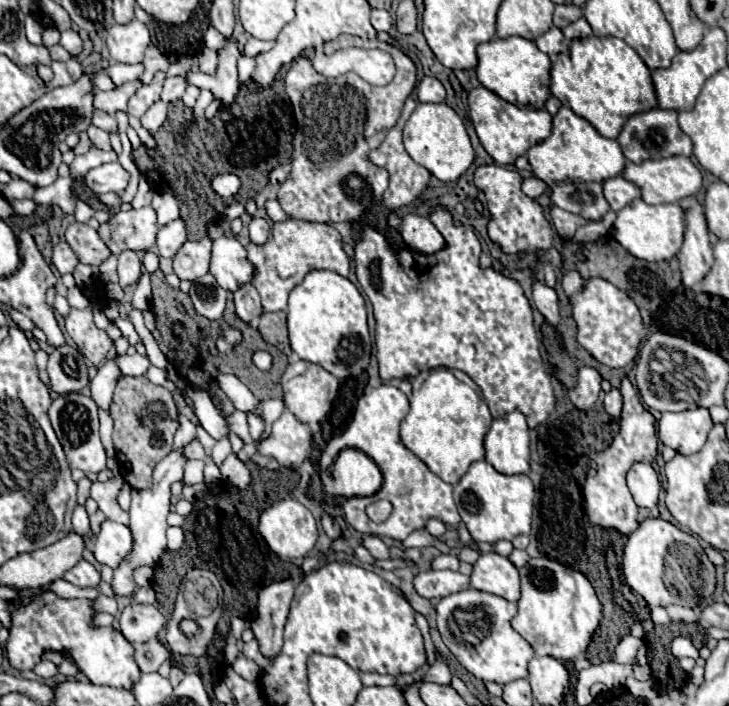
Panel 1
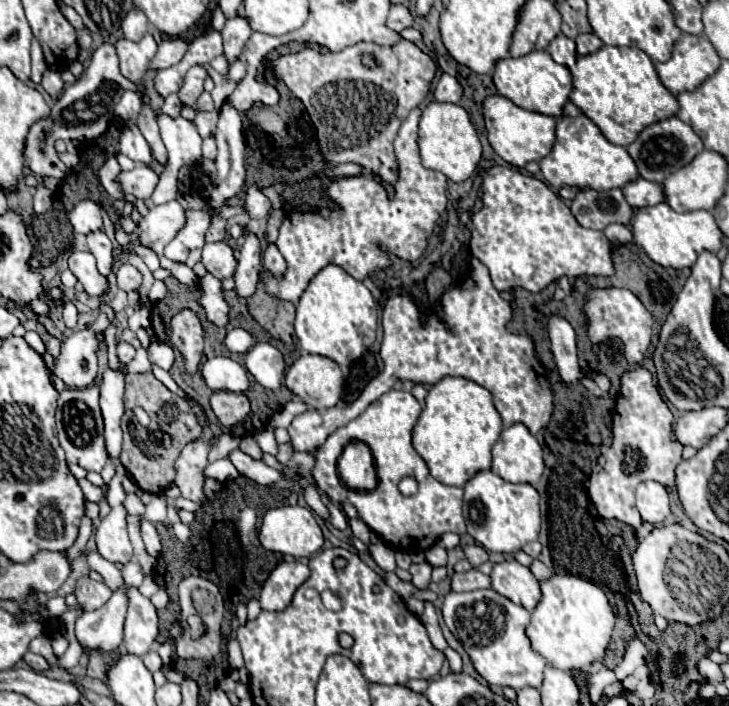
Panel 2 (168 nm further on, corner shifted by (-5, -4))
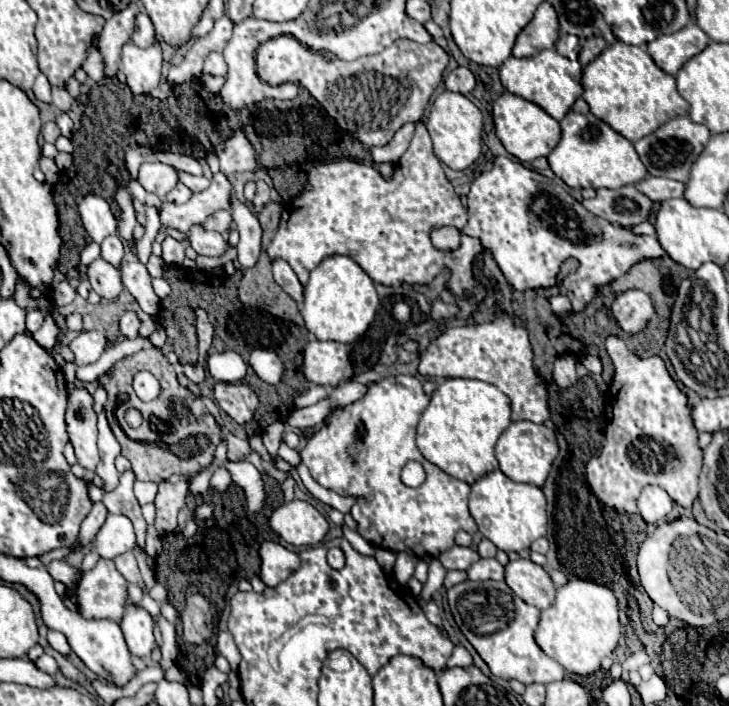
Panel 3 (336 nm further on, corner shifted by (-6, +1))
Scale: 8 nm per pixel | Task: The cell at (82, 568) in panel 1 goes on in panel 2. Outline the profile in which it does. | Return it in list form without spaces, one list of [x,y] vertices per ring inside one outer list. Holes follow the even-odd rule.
[[[82,576],[76,582],[74,594],[76,594],[78,604],[84,610],[96,610],[96,608],[100,608],[100,606],[106,604],[106,600],[112,596],[112,590],[106,584],[102,584],[102,582],[94,582],[92,578]]]

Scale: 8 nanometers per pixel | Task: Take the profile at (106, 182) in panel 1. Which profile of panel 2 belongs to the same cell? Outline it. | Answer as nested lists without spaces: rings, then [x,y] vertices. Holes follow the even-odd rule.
[[[136,164],[134,170],[130,172],[120,172],[116,182],[120,184],[124,194],[134,194],[136,198],[150,198],[156,184],[158,184],[158,176],[146,166],[146,164]]]

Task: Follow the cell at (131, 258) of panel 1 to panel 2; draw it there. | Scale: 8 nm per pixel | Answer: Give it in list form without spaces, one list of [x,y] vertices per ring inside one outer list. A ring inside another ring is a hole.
[[[122,262],[122,266],[116,270],[116,278],[118,278],[118,286],[126,292],[138,290],[142,284],[142,274],[130,262]]]

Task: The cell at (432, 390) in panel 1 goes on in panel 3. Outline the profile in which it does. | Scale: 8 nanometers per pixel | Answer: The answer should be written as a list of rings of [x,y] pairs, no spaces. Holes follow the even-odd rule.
[[[445,379],[431,397],[417,425],[417,447],[423,457],[447,475],[475,483],[483,475],[499,469],[495,443],[511,423],[511,401],[495,385],[475,379]]]

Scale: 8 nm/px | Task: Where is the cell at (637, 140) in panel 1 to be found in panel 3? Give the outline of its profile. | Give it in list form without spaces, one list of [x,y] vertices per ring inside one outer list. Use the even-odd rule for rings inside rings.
[[[677,117],[677,119],[667,121],[655,133],[639,139],[635,143],[635,149],[639,153],[639,159],[643,161],[643,165],[647,167],[647,171],[651,175],[655,175],[655,177],[669,177],[669,179],[685,183],[689,179],[691,165],[701,155],[701,151],[707,145],[709,137],[711,137],[711,133],[709,133],[709,129],[705,125],[693,123],[689,117]]]

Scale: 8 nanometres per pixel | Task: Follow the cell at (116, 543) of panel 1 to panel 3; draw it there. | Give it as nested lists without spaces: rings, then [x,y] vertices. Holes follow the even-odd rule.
[[[109,515],[95,537],[95,549],[103,559],[115,559],[135,545],[133,523],[125,515]]]

